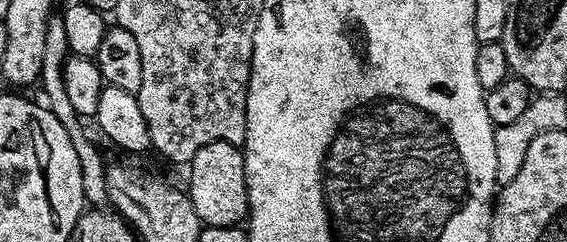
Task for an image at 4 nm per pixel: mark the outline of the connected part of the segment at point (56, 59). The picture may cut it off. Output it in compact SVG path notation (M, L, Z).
M51 17L50 22L46 26L46 35L44 36L40 87L42 86L43 92L46 93L47 100L45 99L45 101L48 103L48 109L54 113L56 120L60 120L60 124L64 124L64 128L72 140L72 148L76 148L76 160L80 160L80 180L84 188L86 202L91 207L102 208L110 201L108 184L106 183L107 165L104 161L102 162L102 156L98 152L98 148L93 140L82 131L82 126L84 126L83 119L79 118L76 108L72 108L72 103L68 101L68 95L64 92L64 76L62 73L64 72L64 64L67 58L71 57L71 54L65 17Z

